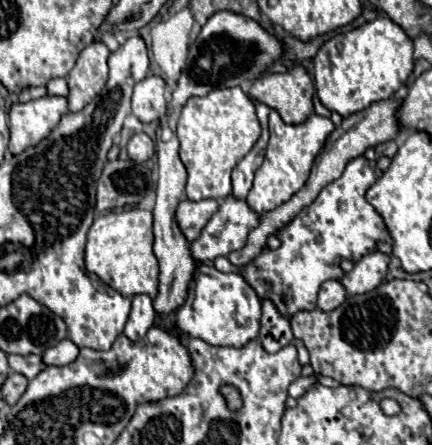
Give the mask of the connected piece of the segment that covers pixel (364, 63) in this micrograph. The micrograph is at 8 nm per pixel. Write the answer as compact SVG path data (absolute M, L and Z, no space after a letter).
M378 17L358 29L328 39L312 63L320 103L330 111L348 117L374 101L390 99L408 81L414 69L414 45L398 23L390 17Z

